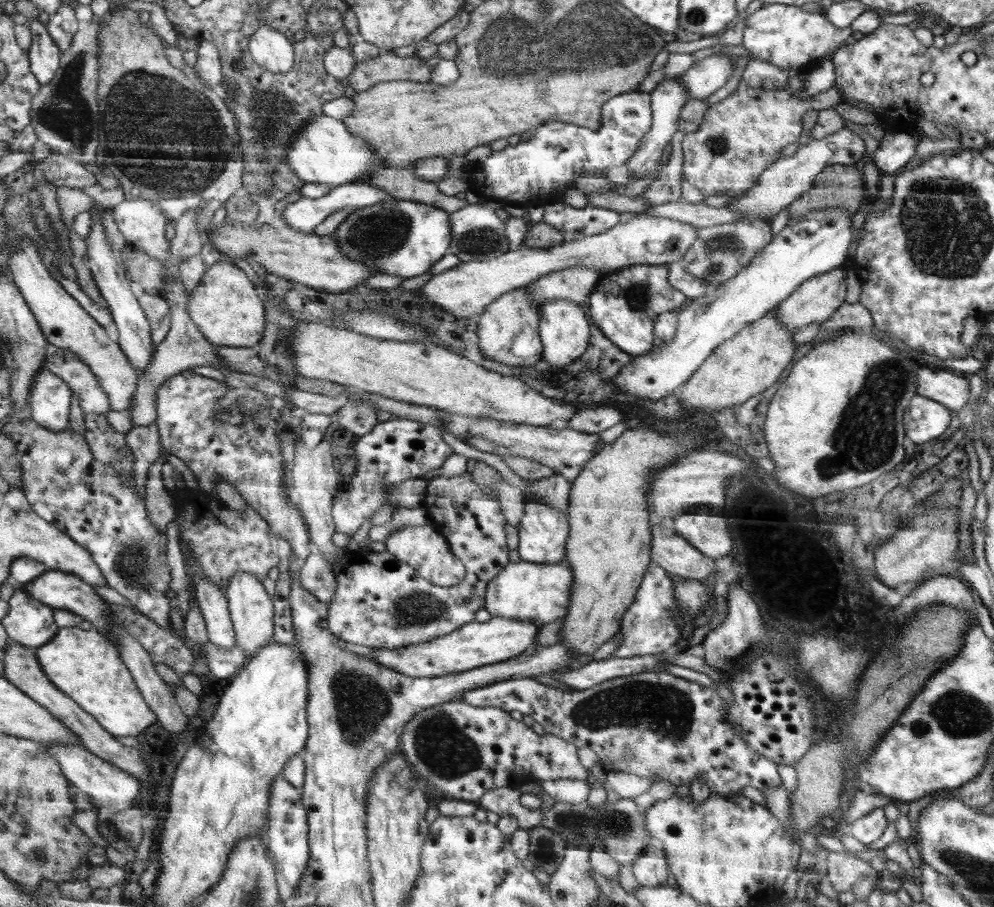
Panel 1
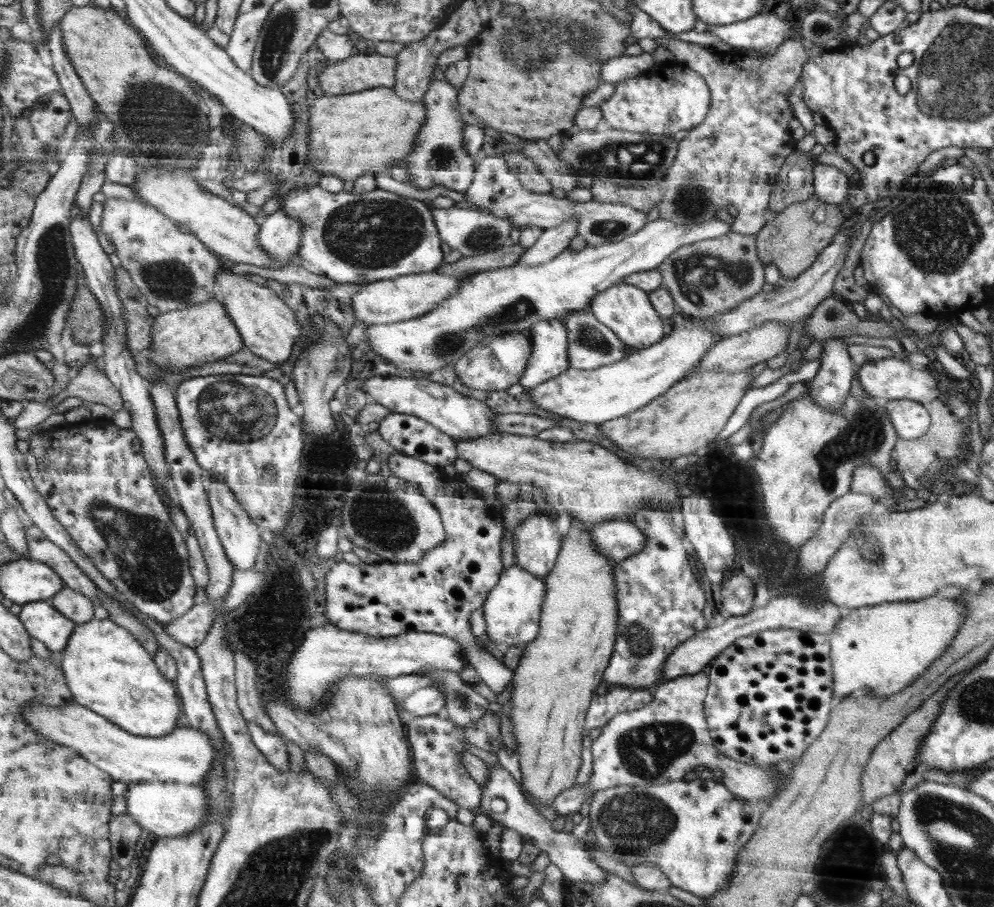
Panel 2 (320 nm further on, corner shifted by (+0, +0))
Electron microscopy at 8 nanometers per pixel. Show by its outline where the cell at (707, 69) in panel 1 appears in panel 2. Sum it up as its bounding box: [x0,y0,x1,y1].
[600,65,712,136]

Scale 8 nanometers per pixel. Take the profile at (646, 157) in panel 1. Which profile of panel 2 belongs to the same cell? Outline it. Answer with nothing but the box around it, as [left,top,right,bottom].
[517,216,577,266]

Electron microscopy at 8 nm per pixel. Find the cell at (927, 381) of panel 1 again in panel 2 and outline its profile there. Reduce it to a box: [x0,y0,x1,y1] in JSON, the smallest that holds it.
[856,357,940,405]

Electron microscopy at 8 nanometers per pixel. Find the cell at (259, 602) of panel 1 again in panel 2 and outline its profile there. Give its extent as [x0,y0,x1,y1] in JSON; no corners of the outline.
[205,474,260,572]

